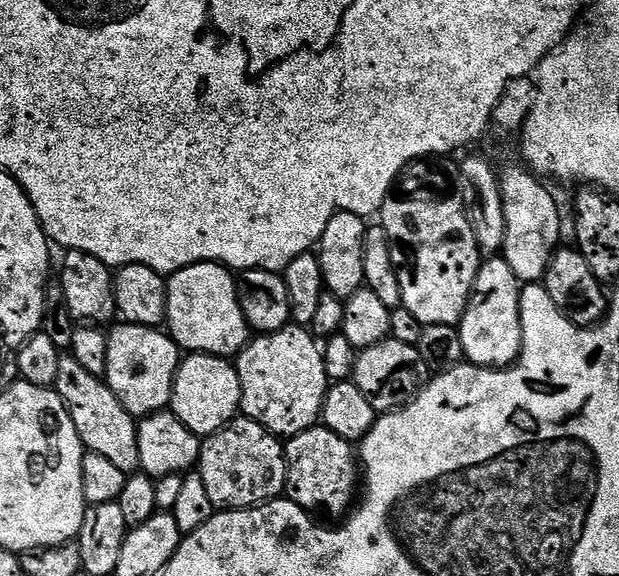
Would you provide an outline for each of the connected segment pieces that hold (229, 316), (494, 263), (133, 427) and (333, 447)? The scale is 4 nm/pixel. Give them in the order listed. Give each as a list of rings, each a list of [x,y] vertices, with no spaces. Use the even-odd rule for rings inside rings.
[[[191,264],[182,270],[171,273],[168,282],[168,318],[166,331],[172,340],[185,353],[201,352],[207,356],[235,358],[248,344],[250,329],[242,314],[242,306],[236,289],[237,277],[223,264]]]
[[[488,258],[483,261],[476,275],[476,285],[472,287],[472,297],[458,325],[462,338],[462,350],[467,363],[480,368],[511,368],[522,350],[522,318],[520,317],[520,290],[522,283],[517,278],[506,260]]]
[[[64,354],[60,358],[54,390],[68,408],[74,430],[78,430],[87,451],[102,454],[102,458],[114,462],[114,466],[118,466],[118,470],[123,472],[132,474],[139,469],[137,417],[126,411],[101,377],[90,374],[71,354]]]
[[[317,426],[291,437],[286,444],[286,455],[287,499],[293,500],[298,507],[316,518],[321,518],[320,516],[344,518],[349,515],[358,496],[358,485],[362,480],[357,449],[349,441],[334,434],[329,428]]]

